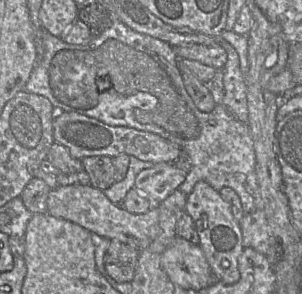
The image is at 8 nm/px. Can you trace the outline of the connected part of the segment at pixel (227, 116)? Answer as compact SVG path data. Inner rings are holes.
M117 19L103 33L93 36L87 44L72 45L49 32L44 32L43 44L44 54L38 59L24 91L44 96L57 112L75 112L110 126L151 132L175 144L191 163L191 170L178 187L186 195L191 193L198 181L205 181L217 191L224 187L232 188L239 196L245 213L262 209L254 146L248 124L237 120L222 104L216 105L209 113L195 106L184 87L174 47L160 39L136 32Z

